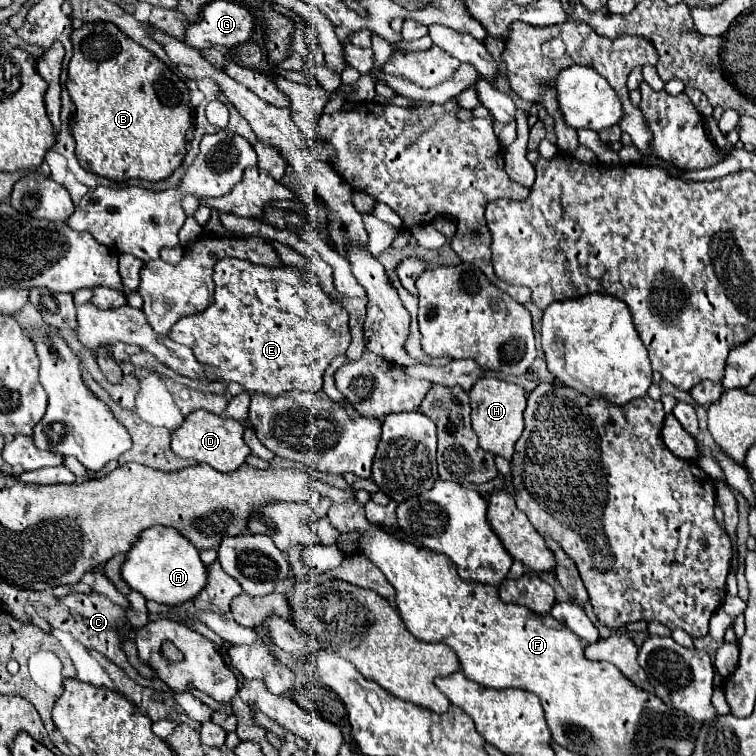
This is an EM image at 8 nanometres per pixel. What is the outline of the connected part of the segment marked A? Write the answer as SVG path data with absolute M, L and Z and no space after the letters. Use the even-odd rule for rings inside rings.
M150 527L128 551L122 565L122 577L130 585L130 589L140 591L146 599L180 605L194 599L206 587L208 569L200 561L198 549L192 547L192 543L184 535L178 535L178 531L174 531L172 527Z

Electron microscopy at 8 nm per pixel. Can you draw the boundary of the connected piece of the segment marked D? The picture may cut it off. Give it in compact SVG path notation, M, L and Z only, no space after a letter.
M204 409L190 413L184 423L172 433L172 451L178 457L206 463L218 471L236 471L250 455L250 447L244 443L244 425L226 415L214 415Z

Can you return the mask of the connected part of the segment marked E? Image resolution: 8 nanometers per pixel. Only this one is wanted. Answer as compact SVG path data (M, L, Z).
M226 257L214 265L214 303L198 315L182 317L170 331L170 339L188 345L194 357L202 361L210 381L236 381L250 395L262 393L278 397L286 391L320 391L322 375L332 359L346 353L350 345L348 313L332 301L320 285L296 267L264 267L250 261Z

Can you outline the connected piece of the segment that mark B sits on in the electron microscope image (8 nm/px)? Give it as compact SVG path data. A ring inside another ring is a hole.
M84 23L72 33L74 55L68 63L68 93L76 103L76 119L72 135L76 139L78 163L110 181L146 179L162 181L180 167L186 157L186 133L192 127L190 91L186 83L168 69L154 53L138 47L112 23Z

